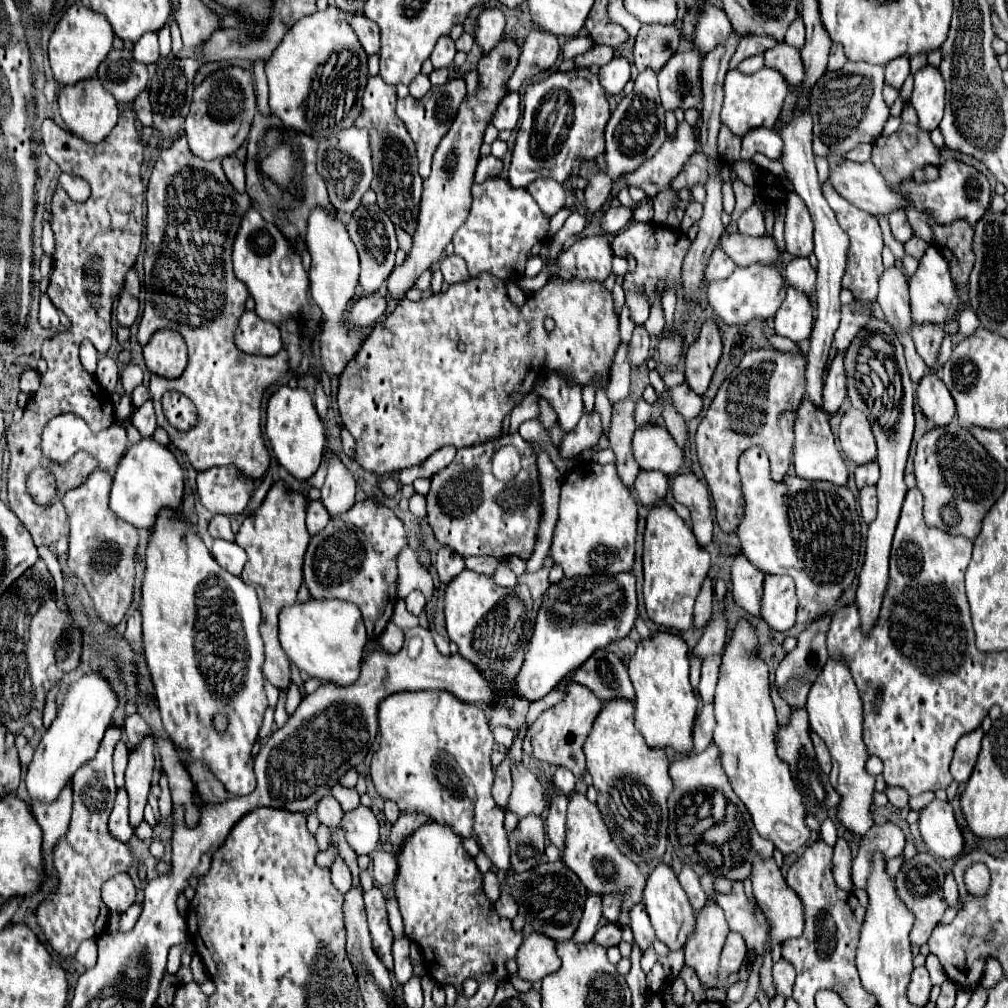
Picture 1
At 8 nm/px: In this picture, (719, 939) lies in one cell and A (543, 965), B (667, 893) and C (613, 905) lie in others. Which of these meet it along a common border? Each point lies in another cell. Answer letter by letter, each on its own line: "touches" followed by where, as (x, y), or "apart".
A: apart
B: touches (692, 930)
C: apart

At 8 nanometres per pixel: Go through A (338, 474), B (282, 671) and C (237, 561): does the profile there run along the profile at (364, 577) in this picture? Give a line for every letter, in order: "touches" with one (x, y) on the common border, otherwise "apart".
A: touches (344, 512)
B: touches (303, 559)
C: apart

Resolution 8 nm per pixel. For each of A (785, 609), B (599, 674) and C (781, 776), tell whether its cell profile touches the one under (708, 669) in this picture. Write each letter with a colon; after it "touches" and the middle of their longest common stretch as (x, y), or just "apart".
A: apart
B: apart
C: touches (717, 679)

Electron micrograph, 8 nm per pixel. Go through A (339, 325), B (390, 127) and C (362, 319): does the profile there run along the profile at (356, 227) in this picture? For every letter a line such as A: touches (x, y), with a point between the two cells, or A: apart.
A: touches (357, 254)
B: touches (385, 214)
C: touches (371, 293)

